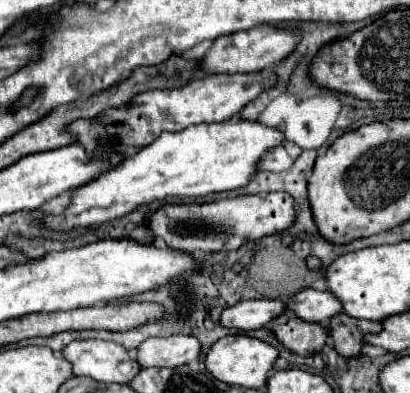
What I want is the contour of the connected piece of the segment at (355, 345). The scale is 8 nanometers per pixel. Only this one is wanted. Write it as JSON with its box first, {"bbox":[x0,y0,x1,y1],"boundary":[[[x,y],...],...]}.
{"bbox":[328,314,382,358],"boundary":[[[336,314],[328,324],[330,336],[334,338],[334,348],[346,358],[358,358],[364,348],[364,334],[382,332],[382,322],[358,320],[348,314]]]}

